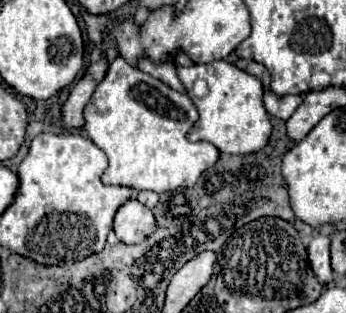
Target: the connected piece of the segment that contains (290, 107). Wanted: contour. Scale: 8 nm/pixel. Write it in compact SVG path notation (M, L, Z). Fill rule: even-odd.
M266 91L266 93L264 93L266 111L268 111L272 117L278 117L278 119L284 119L284 121L292 117L292 113L298 109L300 103L302 103L302 95L276 97L272 91Z

